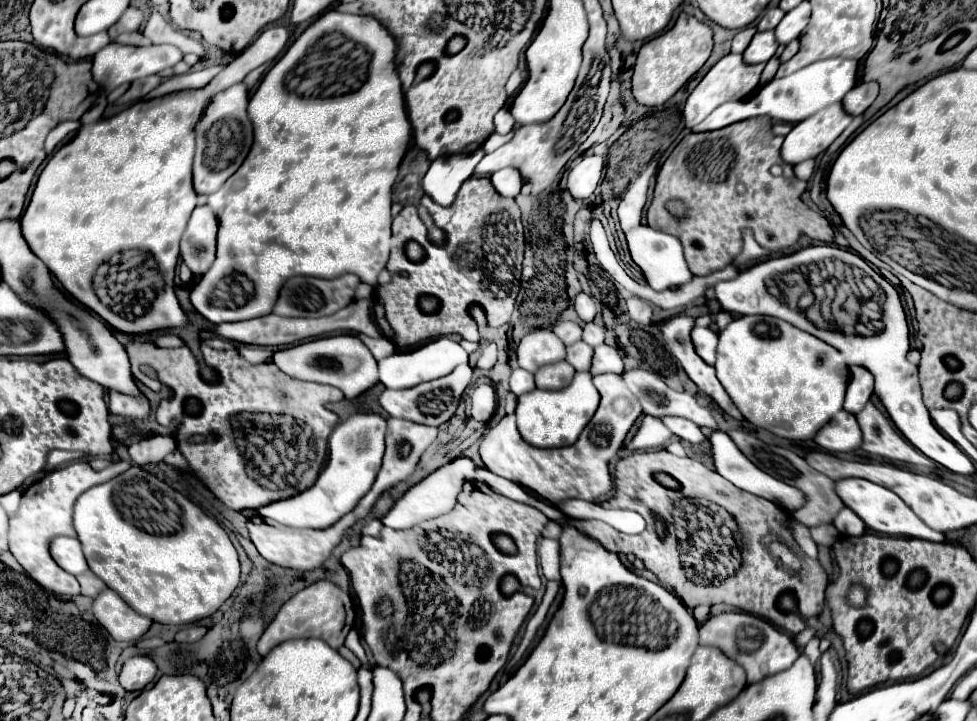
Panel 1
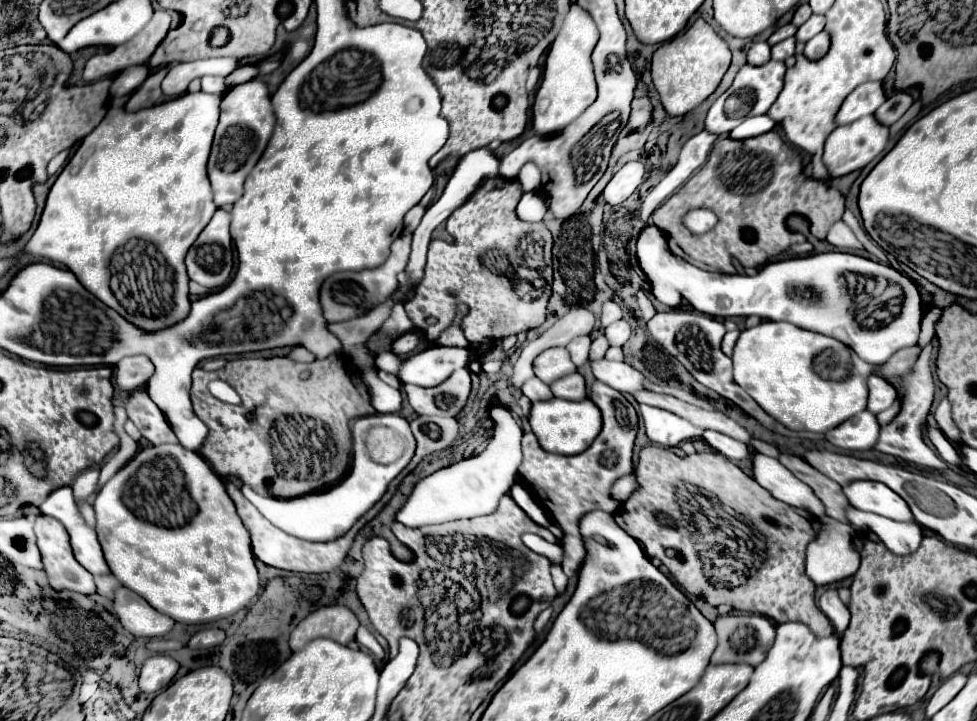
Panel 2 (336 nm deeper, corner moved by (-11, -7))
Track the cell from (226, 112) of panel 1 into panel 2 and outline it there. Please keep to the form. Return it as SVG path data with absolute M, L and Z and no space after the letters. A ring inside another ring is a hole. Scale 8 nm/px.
M248 81L232 87L222 103L220 123L216 129L216 137L212 143L212 153L208 161L208 177L214 191L214 203L226 205L234 203L242 197L242 185L252 171L252 167L262 157L268 139L272 135L276 117L272 111L268 89L262 81Z

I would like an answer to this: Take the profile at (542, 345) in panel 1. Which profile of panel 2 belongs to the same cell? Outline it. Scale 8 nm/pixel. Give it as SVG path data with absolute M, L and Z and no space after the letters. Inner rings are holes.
M566 347L546 349L534 359L534 373L546 385L550 385L556 379L560 379L564 375L570 375L574 371L576 371L576 365L572 363L570 353L566 351Z

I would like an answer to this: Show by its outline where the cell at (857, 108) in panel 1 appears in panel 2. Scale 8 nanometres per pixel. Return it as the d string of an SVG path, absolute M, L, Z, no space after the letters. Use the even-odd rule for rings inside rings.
M894 93L892 97L888 97L888 99L876 109L874 117L876 117L882 125L890 127L894 121L898 121L898 119L908 111L908 107L910 107L912 103L914 103L914 99L912 99L908 93Z

